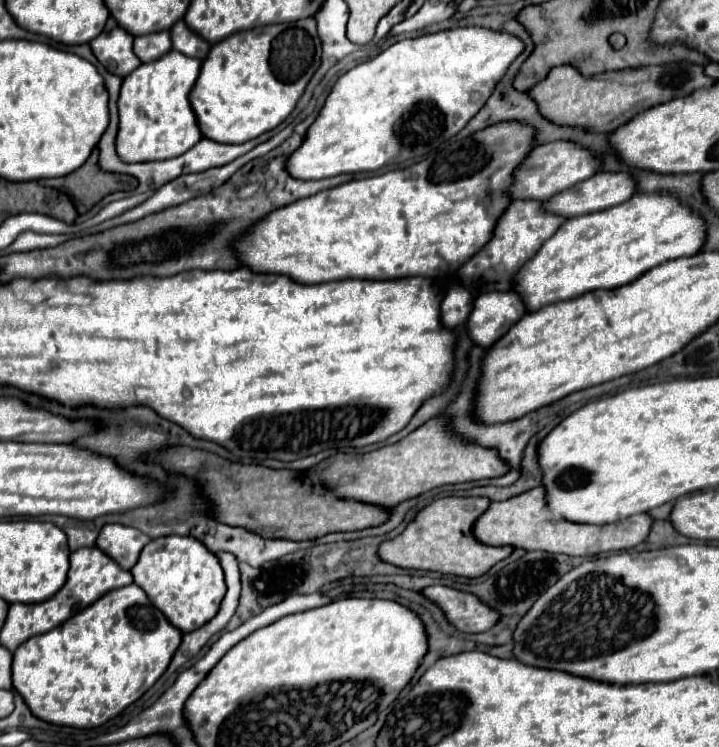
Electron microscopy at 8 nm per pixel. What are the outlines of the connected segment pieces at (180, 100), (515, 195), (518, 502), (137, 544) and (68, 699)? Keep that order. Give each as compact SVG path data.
M170 50L156 62L140 64L124 78L118 98L120 126L116 136L116 154L124 162L168 160L184 154L184 150L190 150L202 138L188 102L198 74L200 62L196 62L196 58L184 58L184 54Z
M570 142L542 144L530 150L528 156L522 160L522 164L516 168L508 194L512 200L548 200L554 194L564 192L570 186L594 176L598 168L600 168L600 160L592 152L580 148L578 144L570 144Z
M538 486L520 496L510 498L508 502L492 502L492 506L488 506L488 510L476 520L472 532L478 542L488 546L512 546L522 550L542 550L550 554L570 554L570 556L596 556L610 550L624 550L638 546L640 542L646 540L650 526L652 518L648 514L636 514L626 520L604 526L566 522L548 510L544 500L544 488Z
M106 524L100 530L96 546L108 554L122 570L130 570L142 552L142 548L150 542L150 538L138 528L124 524Z
M128 584L108 592L56 630L34 636L18 646L12 662L12 686L36 718L58 726L94 728L118 716L126 706L136 702L154 686L168 668L176 646L180 646L180 638L182 632L176 630L176 626L172 626L156 606L152 606L146 592L136 584Z

